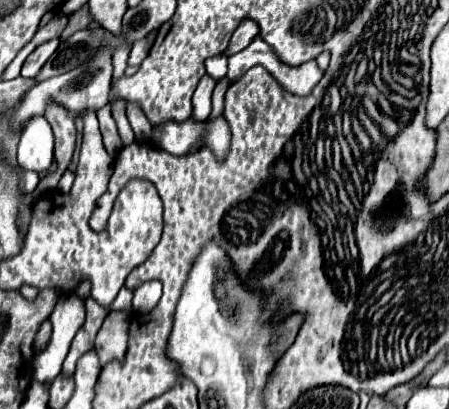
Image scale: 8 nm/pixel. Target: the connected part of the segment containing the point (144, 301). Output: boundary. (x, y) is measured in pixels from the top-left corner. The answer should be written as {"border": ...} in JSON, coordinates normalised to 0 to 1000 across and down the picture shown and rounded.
{"border":[[[336,685],[314,694],[301,714],[296,714],[296,763],[305,768],[327,768],[336,763],[361,721],[361,694],[354,685]]]}

